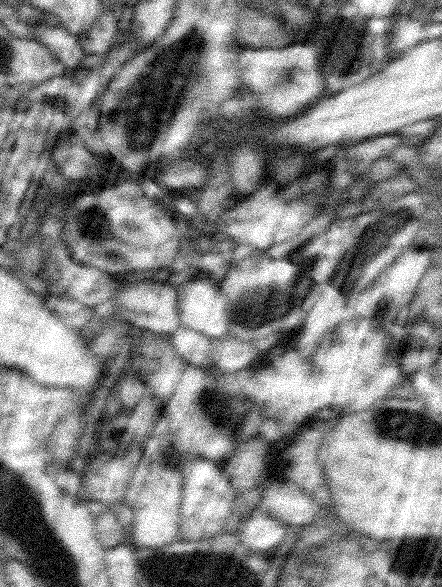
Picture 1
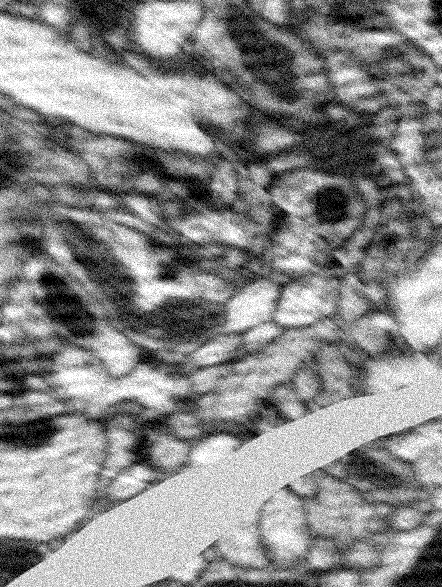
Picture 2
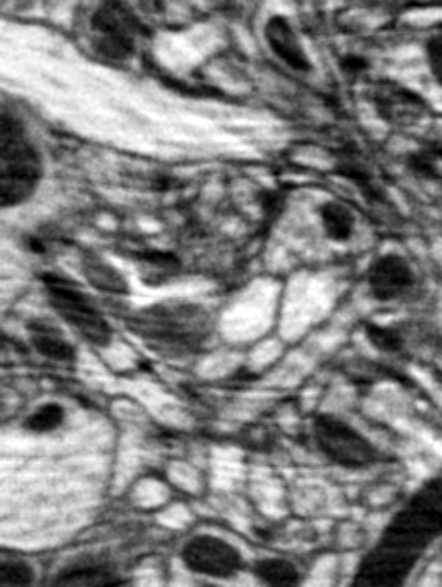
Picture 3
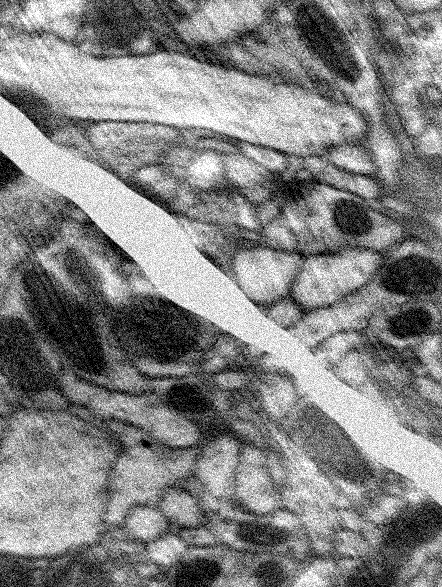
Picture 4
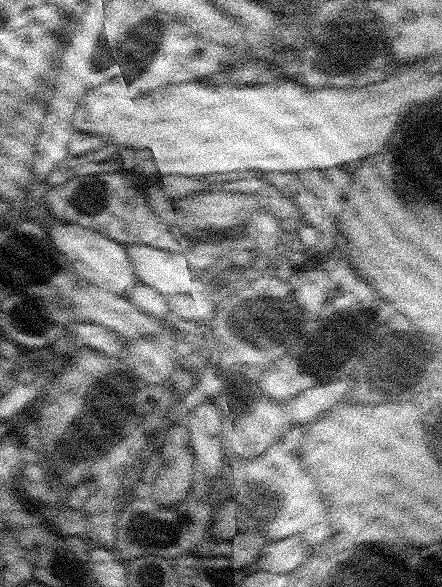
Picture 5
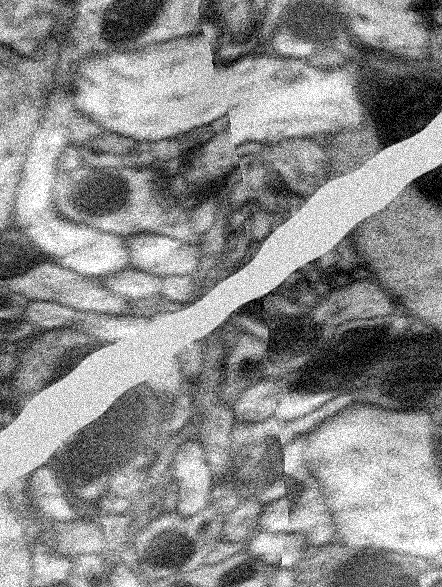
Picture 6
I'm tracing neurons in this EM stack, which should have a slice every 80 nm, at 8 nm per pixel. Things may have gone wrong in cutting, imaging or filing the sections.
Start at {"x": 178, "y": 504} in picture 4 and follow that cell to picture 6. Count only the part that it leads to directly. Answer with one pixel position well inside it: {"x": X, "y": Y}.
{"x": 242, "y": 518}

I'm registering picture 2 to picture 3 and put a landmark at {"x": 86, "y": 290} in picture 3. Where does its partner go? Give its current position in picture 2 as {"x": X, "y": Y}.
{"x": 84, "y": 290}

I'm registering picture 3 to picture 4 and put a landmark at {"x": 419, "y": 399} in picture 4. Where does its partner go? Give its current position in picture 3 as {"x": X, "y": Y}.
{"x": 411, "y": 421}

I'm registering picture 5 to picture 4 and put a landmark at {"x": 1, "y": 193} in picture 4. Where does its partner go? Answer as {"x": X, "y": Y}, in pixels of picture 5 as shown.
{"x": 404, "y": 224}

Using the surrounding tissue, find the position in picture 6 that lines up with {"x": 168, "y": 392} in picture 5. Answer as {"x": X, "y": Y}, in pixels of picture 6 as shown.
{"x": 180, "y": 412}

